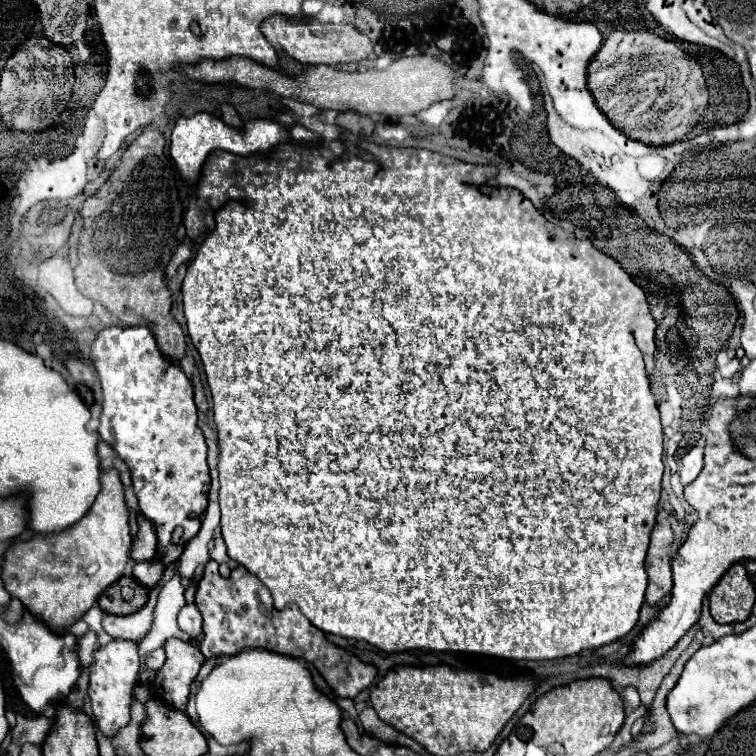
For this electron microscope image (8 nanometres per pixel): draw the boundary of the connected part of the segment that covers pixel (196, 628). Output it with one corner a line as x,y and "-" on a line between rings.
194,603
182,607
182,611
178,613
178,625
190,637
200,637
202,635
202,615
200,615
200,611

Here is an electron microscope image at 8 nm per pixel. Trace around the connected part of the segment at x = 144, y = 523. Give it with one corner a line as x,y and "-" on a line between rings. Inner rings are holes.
140,513
136,521
138,521
138,535
136,535
136,541
132,543
130,555
134,561
150,561
152,557
156,557
156,543
158,543
154,525
150,519
146,519

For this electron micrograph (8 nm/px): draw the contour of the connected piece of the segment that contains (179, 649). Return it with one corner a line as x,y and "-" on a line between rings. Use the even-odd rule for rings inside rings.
168,639
168,643
164,643
164,651
166,663
152,679
152,697
184,711
190,685
204,663
204,655
198,647
180,639

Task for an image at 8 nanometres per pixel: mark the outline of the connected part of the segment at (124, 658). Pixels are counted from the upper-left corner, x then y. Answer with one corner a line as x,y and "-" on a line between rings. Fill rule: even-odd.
110,641
108,645
96,649
94,663
90,665
88,695
92,699
92,713
96,717
96,725
108,739
112,739
118,733
118,729
122,729
130,721
132,689
138,683
138,675
140,675
140,657
136,643

